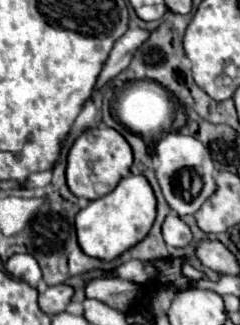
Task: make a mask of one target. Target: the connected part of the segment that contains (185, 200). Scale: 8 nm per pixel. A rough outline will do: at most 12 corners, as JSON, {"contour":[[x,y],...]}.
{"contour":[[197,138],[157,144],[159,186],[179,216],[217,192],[213,160]]}

